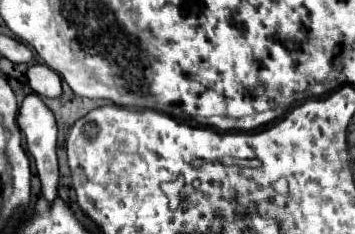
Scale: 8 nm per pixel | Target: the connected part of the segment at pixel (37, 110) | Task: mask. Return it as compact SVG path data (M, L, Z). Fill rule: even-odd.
M25 96L21 108L19 108L19 116L17 116L19 128L25 134L27 140L27 148L35 160L37 166L37 174L41 180L41 192L43 198L53 204L57 198L57 186L59 186L59 164L57 164L57 124L55 124L55 116L53 112L43 104L43 100L39 96Z

